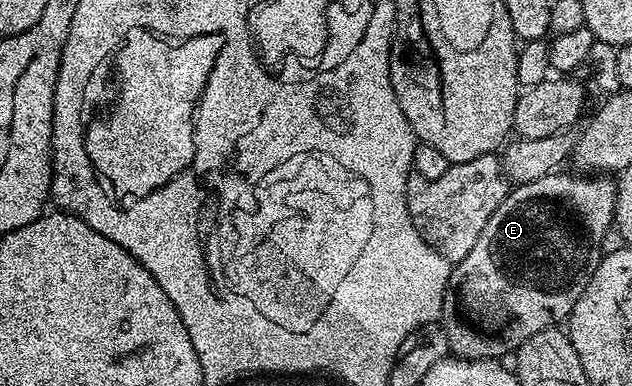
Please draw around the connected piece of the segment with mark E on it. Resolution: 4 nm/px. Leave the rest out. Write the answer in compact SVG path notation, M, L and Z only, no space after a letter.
M556 171L537 179L533 183L515 185L501 203L501 207L497 207L497 211L493 211L493 215L489 215L489 223L485 223L481 235L477 235L477 244L470 249L469 255L465 255L465 259L454 262L447 284L447 294L443 300L443 316L441 318L441 324L446 329L447 338L451 344L450 352L454 356L467 357L471 361L482 357L498 359L505 352L520 349L525 343L525 339L537 335L537 331L556 328L560 323L566 322L570 318L581 291L585 291L593 271L600 263L601 252L599 253L599 248L603 245L603 232L612 228L615 217L616 182L607 175L576 175L574 172L571 172L572 174L563 172Z

